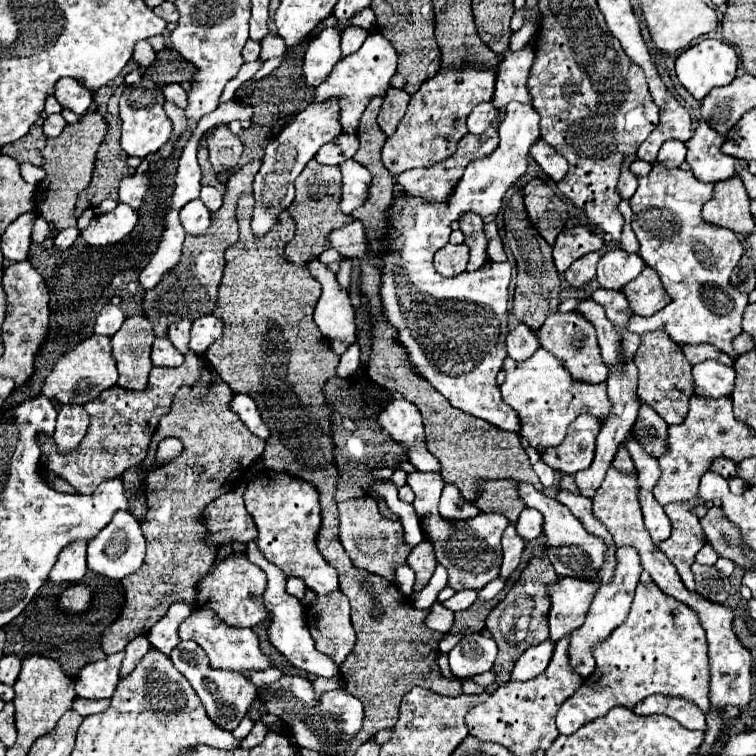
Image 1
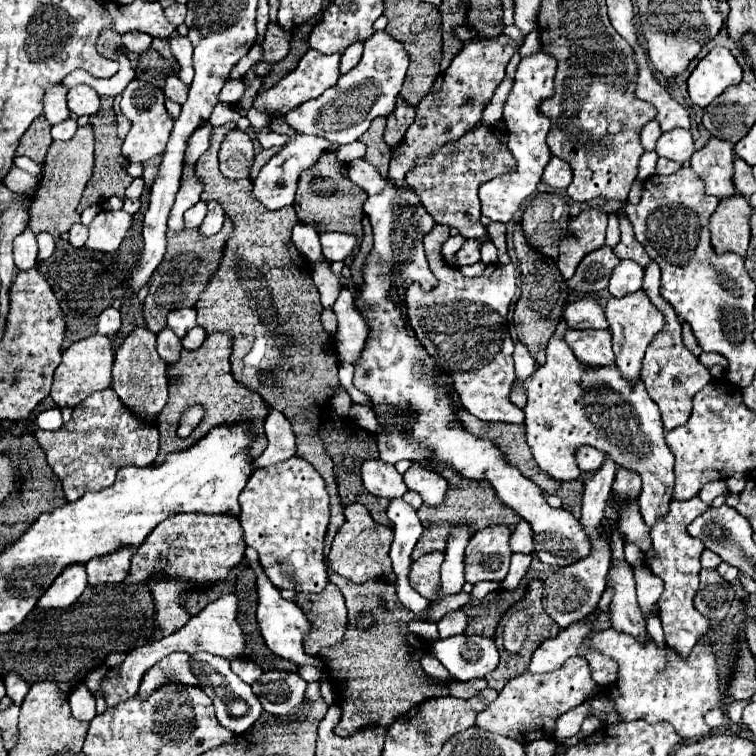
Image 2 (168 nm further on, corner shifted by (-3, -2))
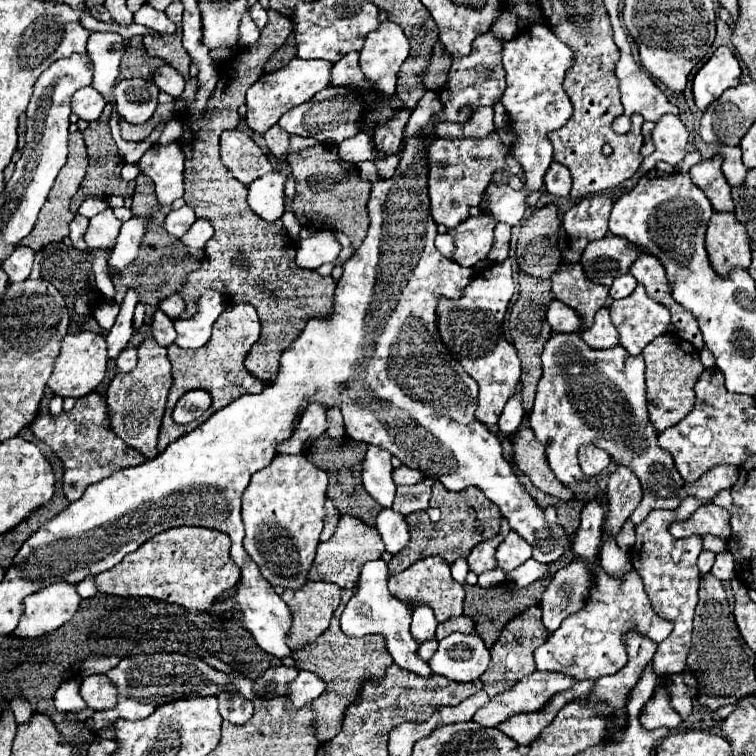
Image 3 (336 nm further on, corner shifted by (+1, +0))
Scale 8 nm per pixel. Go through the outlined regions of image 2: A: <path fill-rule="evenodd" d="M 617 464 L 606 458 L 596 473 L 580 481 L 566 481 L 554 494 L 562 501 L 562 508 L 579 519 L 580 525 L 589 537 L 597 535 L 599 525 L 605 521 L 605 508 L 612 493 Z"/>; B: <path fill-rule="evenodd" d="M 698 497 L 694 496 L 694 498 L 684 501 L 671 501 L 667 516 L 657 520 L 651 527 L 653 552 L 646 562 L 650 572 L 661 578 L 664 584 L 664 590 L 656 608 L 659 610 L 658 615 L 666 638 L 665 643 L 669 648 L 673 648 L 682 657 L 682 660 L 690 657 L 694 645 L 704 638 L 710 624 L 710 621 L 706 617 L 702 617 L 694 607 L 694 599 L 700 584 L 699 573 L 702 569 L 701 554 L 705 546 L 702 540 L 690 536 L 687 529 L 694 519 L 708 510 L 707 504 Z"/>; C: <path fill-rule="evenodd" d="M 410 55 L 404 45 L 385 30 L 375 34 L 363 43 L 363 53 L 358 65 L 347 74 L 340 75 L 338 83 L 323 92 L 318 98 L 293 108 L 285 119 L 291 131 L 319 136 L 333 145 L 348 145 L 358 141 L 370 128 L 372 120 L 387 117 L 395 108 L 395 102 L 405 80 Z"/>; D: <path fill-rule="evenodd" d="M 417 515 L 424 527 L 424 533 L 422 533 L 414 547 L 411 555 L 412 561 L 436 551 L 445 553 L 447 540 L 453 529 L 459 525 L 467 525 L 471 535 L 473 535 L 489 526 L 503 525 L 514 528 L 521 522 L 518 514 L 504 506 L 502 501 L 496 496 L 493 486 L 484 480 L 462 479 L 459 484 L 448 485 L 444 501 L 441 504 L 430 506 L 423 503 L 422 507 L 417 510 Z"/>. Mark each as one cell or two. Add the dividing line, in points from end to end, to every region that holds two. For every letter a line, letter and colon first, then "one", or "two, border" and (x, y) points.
A: two, border (583, 481), (581, 500), (579, 518)
B: one
C: one
D: one

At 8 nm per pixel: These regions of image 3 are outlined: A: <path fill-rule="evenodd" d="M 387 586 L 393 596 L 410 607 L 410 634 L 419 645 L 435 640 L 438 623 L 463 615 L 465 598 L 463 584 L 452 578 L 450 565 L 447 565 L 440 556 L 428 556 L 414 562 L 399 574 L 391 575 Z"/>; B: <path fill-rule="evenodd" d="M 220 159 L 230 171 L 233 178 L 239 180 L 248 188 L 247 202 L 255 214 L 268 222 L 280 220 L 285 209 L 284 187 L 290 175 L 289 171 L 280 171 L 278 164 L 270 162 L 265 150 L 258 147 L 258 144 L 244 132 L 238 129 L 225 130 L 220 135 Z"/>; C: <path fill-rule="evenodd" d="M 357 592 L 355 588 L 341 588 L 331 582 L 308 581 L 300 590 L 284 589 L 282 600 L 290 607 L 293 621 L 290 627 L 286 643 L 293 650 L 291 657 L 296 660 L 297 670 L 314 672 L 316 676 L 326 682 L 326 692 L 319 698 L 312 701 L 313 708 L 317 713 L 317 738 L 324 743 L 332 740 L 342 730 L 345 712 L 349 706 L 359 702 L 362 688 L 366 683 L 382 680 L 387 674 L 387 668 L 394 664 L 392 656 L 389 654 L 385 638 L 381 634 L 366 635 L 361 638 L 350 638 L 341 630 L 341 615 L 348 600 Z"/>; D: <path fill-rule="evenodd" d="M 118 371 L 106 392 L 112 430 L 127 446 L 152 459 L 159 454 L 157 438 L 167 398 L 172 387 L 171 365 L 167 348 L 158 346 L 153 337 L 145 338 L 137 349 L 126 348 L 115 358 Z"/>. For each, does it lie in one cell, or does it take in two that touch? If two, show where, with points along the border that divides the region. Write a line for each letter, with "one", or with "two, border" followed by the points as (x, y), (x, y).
A: two, border (406, 602), (414, 600), (427, 603), (431, 607), (433, 616), (439, 622)
B: two, border (277, 168), (256, 177), (246, 186)
C: two, border (339, 589), (339, 603), (333, 610), (328, 626), (309, 644), (293, 651)
D: two, border (137, 349), (135, 365), (129, 371), (118, 371)

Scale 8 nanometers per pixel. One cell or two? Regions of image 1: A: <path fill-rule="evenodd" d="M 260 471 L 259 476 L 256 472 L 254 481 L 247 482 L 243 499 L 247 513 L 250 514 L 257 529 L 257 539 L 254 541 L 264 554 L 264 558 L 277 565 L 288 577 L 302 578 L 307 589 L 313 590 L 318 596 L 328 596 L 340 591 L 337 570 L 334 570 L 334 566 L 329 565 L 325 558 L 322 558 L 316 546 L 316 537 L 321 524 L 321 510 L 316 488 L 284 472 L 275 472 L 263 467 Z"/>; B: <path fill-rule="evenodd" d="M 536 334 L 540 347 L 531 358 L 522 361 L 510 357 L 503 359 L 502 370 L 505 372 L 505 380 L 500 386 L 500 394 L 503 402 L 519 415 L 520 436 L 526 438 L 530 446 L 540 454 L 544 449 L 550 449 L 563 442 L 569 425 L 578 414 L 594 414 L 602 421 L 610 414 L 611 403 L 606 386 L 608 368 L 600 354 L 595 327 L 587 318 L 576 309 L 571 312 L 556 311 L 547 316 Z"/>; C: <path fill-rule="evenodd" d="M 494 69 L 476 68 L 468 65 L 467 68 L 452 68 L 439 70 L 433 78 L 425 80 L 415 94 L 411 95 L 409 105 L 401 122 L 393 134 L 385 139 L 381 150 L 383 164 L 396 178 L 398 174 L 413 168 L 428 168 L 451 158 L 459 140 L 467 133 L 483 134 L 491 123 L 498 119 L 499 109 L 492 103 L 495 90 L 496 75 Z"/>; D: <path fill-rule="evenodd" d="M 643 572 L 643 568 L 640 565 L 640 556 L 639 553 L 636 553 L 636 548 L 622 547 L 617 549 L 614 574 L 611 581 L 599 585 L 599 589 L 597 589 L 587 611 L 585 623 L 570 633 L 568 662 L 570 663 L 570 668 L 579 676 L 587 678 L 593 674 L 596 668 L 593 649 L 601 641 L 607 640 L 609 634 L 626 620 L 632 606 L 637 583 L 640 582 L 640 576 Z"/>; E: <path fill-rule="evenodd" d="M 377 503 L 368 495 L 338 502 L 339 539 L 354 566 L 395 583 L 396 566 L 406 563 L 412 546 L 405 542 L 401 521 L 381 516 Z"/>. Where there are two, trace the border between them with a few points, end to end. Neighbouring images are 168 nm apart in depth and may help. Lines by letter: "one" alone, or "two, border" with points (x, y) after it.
A: one
B: two, border (540, 347), (552, 353), (574, 381), (605, 383)
C: two, border (491, 101), (480, 102), (467, 115), (465, 124), (468, 132)
D: one
E: one

